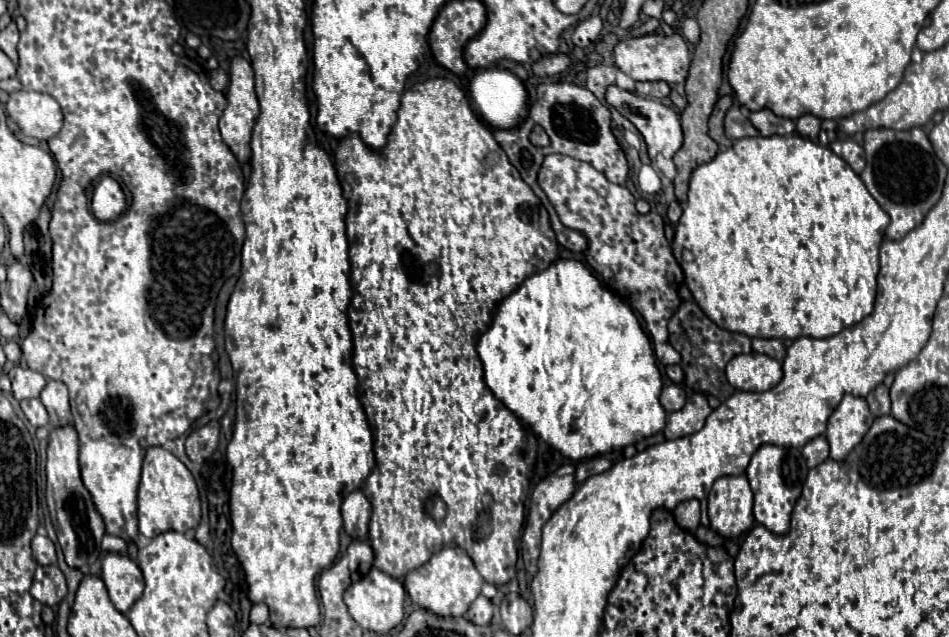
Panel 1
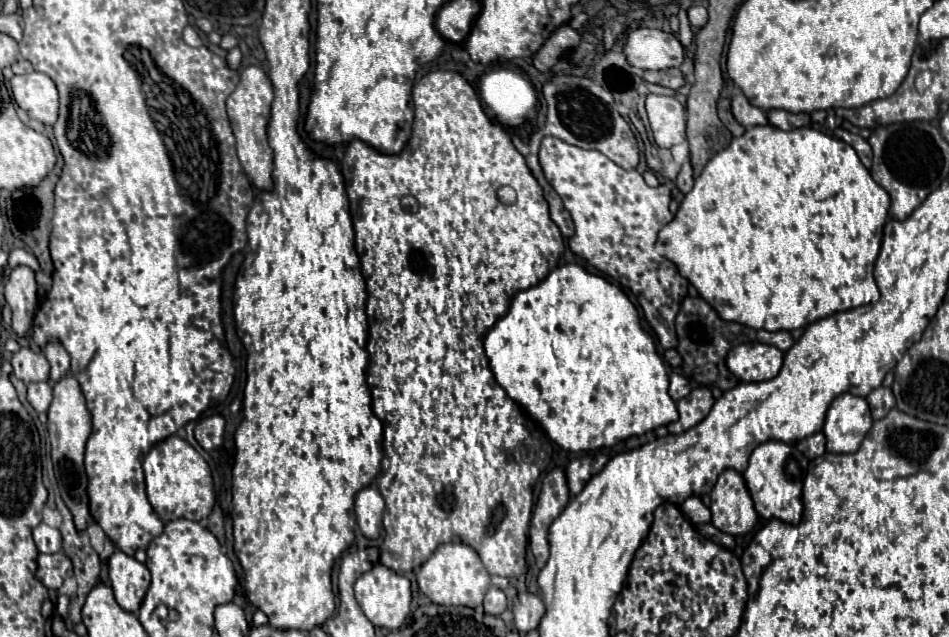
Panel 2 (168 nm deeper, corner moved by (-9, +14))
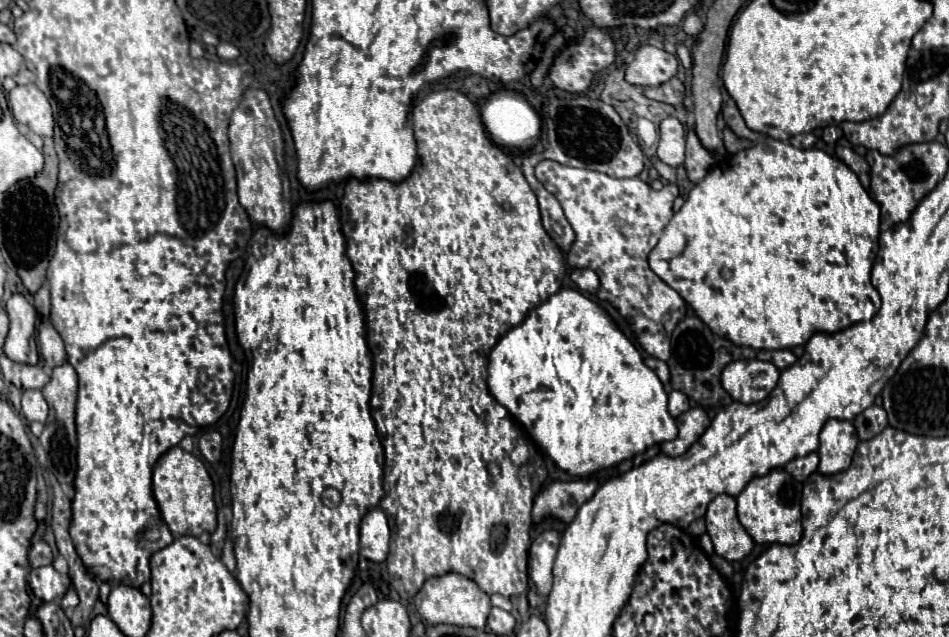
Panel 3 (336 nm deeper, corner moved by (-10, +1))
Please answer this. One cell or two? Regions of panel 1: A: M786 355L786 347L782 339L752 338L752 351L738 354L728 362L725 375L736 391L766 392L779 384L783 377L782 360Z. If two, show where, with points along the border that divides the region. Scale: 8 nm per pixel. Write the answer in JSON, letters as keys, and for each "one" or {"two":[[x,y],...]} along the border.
{"A":{"two":[[752,351],[765,353],[781,361]]}}

